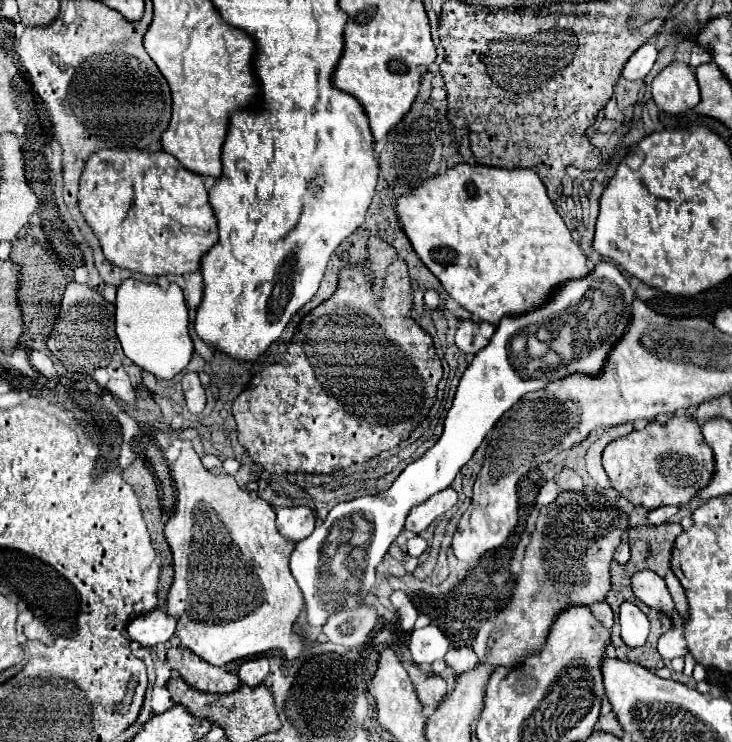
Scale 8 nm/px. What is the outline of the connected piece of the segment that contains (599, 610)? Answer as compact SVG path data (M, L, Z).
M606 601L592 605L592 607L590 607L590 611L592 611L592 615L594 615L594 617L596 617L596 619L606 627L606 629L612 629L612 625L614 625L612 609L610 609L610 605L608 605Z

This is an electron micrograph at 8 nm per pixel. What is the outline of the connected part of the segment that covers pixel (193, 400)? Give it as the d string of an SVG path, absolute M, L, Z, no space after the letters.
M186 373L182 377L182 389L184 389L188 411L194 415L202 413L202 409L206 405L206 395L204 395L204 387L198 379L198 373Z

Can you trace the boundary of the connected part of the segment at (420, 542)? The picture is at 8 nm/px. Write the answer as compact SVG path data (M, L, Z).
M414 535L412 539L408 539L408 555L414 555L414 557L420 557L424 551L426 551L426 541L420 537L420 535Z

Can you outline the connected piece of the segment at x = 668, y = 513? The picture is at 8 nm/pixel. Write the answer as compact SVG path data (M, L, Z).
M670 505L670 507L660 507L660 509L654 509L648 513L648 521L652 525L660 525L660 523L666 523L672 515L676 515L680 511L680 505Z

